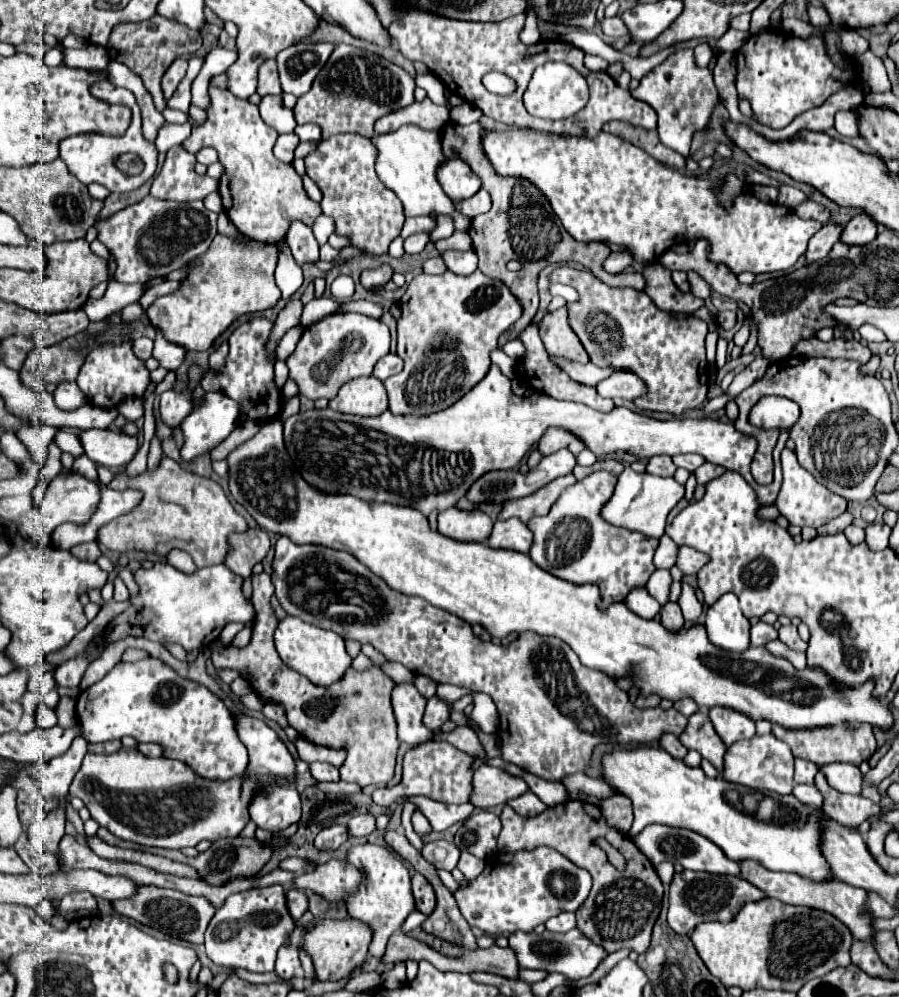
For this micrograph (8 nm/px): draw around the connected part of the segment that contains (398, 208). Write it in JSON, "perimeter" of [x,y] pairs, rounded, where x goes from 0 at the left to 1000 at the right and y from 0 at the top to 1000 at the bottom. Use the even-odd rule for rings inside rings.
{"perimeter":[[[374,134],[367,140],[356,142],[356,146],[345,152],[340,162],[340,175],[354,185],[360,199],[356,203],[358,215],[372,221],[372,235],[389,239],[389,245],[414,257],[425,257],[432,253],[434,243],[445,237],[449,225],[449,211],[445,199],[429,187],[416,171],[416,160],[420,150],[412,138],[400,134]]]}

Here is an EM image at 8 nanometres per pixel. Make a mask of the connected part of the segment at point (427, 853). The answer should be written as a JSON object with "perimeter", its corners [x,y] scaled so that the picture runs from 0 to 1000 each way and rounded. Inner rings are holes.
{"perimeter":[[[483,843],[483,845],[472,847],[472,851],[467,853],[467,857],[483,871],[494,871],[498,875],[503,875],[507,871],[507,865],[512,861],[512,853],[507,851],[507,847],[496,845],[496,843]]]}

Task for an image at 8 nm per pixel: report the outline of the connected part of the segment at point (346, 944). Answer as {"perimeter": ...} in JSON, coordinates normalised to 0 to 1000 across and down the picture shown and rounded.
{"perimeter":[[[358,923],[354,929],[340,935],[336,951],[345,957],[349,967],[352,983],[378,983],[392,975],[392,971],[400,969],[409,959],[409,947],[412,947],[414,935],[412,931],[400,923]]]}

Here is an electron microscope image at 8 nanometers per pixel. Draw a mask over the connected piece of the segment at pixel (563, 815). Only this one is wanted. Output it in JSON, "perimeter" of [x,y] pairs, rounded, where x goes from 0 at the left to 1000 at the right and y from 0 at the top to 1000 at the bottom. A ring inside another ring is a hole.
{"perimeter":[[[632,802],[627,806],[612,808],[603,816],[592,820],[583,820],[574,816],[567,808],[561,808],[556,822],[558,835],[554,841],[554,853],[592,853],[598,849],[610,849],[659,877],[659,893],[652,905],[641,913],[641,931],[647,933],[652,941],[665,945],[665,949],[670,949],[674,955],[685,955],[690,951],[699,951],[707,957],[719,955],[723,947],[725,929],[736,911],[736,885],[725,865],[710,853],[710,849],[705,849],[701,839],[674,824],[663,806]],[[667,839],[674,841],[694,859],[694,873],[683,871],[676,865],[674,855],[659,847],[659,843]]]}

